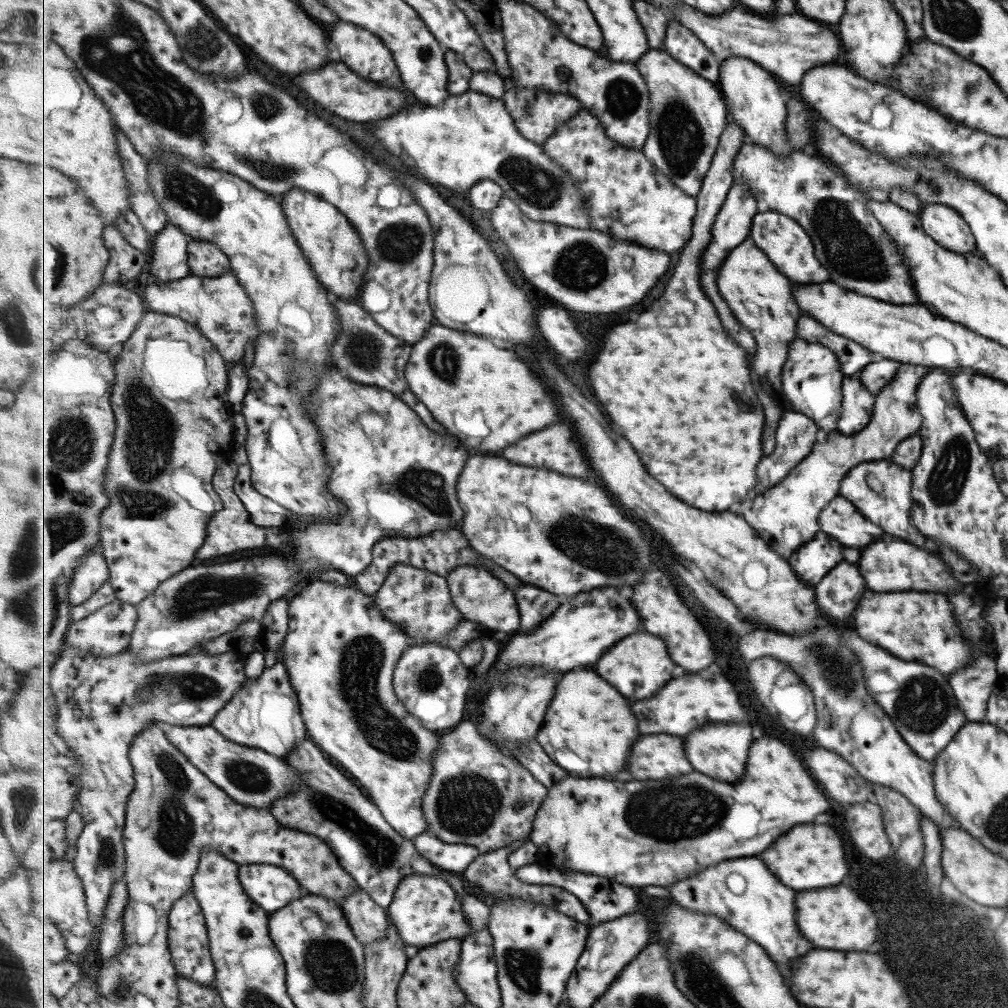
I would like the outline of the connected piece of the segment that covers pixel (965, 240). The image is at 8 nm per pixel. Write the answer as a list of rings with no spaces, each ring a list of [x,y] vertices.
[[[940,203],[922,205],[918,214],[921,228],[945,250],[957,254],[975,252],[975,242],[961,215]]]

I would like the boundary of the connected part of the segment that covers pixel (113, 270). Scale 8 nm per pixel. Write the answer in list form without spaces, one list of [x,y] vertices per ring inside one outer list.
[[[115,224],[104,228],[104,241],[111,252],[104,280],[110,284],[131,284],[147,264],[147,256],[134,248]]]

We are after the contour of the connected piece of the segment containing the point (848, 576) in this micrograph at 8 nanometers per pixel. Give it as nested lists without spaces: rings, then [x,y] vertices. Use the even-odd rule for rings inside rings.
[[[841,562],[837,570],[829,570],[829,578],[821,578],[813,591],[817,605],[824,614],[833,620],[843,620],[857,606],[863,588],[863,578],[857,568]]]

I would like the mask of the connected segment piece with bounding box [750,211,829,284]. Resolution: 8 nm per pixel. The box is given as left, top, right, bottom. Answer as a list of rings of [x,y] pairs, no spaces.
[[[777,211],[759,212],[755,216],[750,236],[761,248],[773,264],[793,282],[801,284],[817,284],[829,281],[828,271],[813,255],[811,239],[797,219]]]

